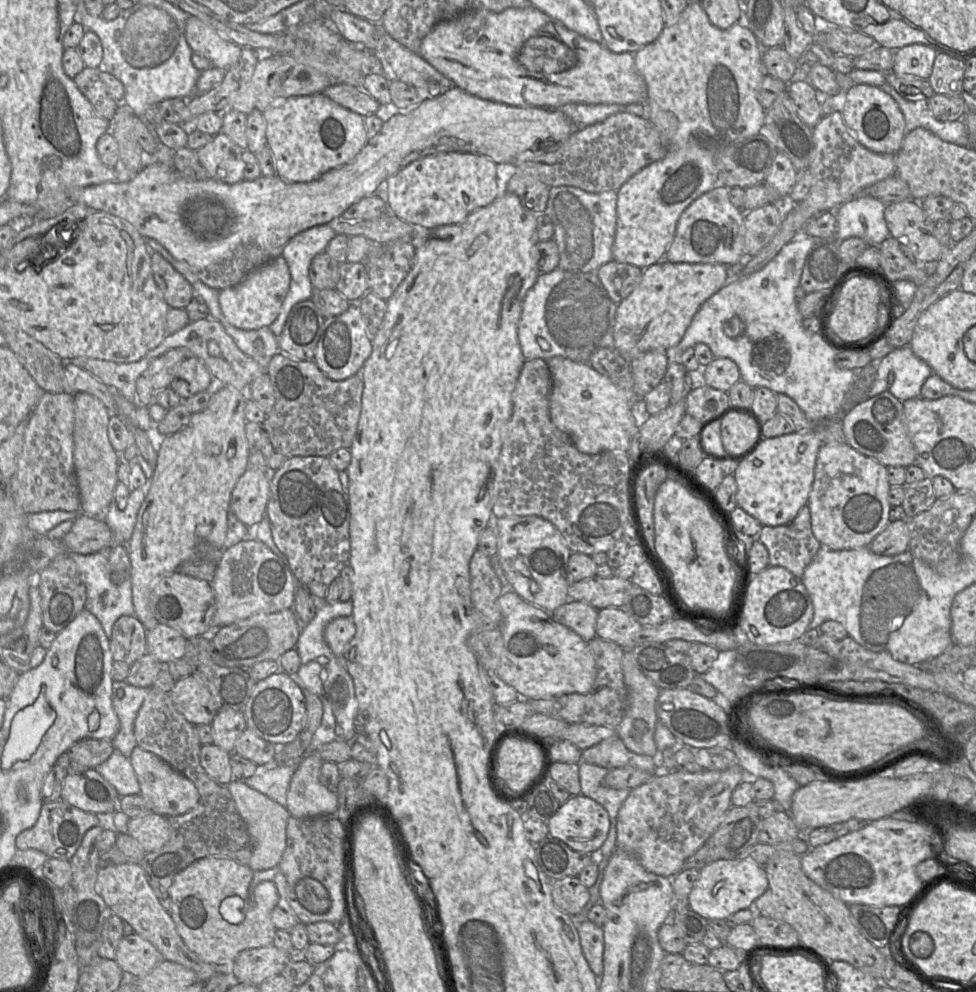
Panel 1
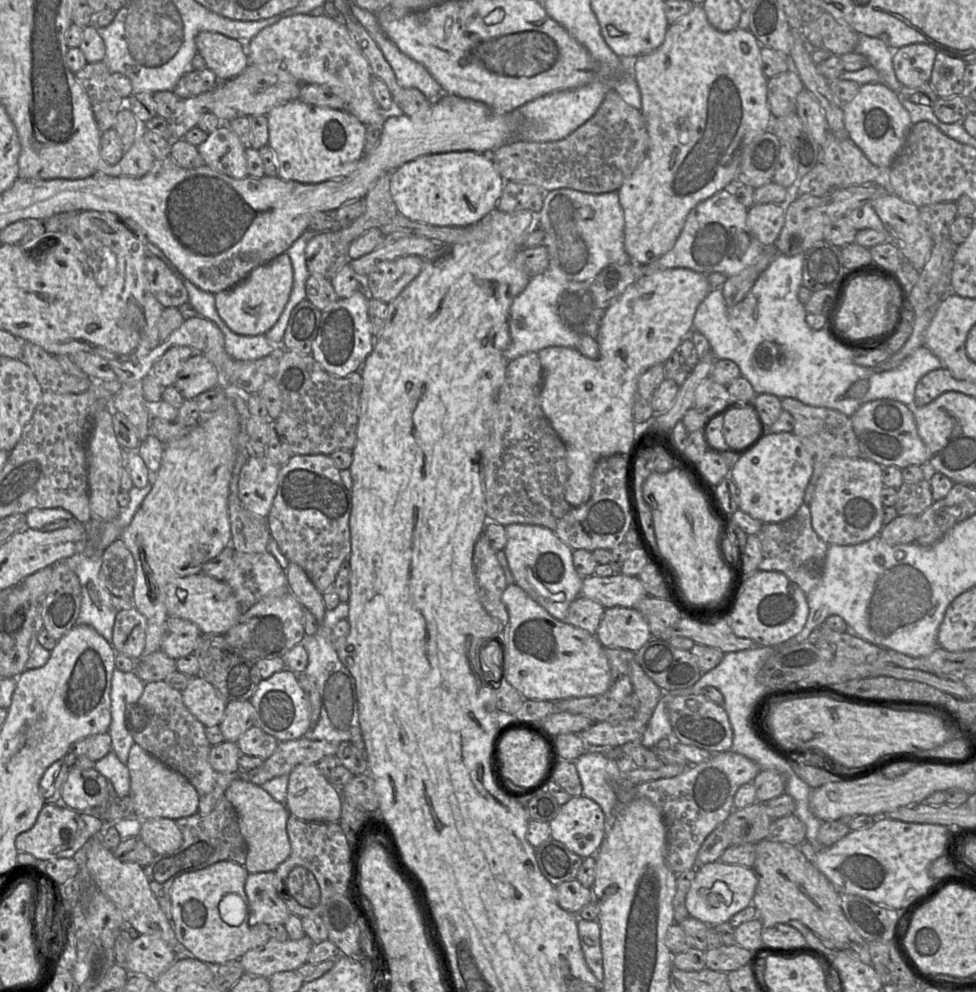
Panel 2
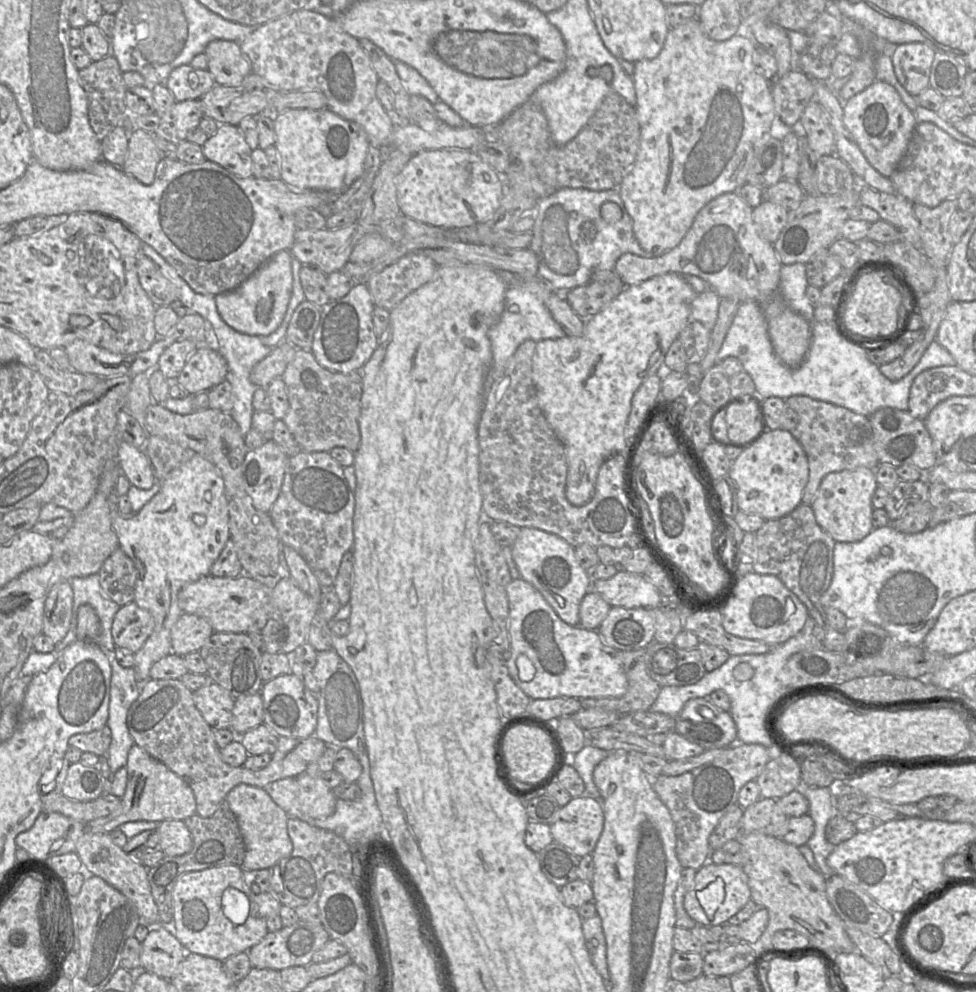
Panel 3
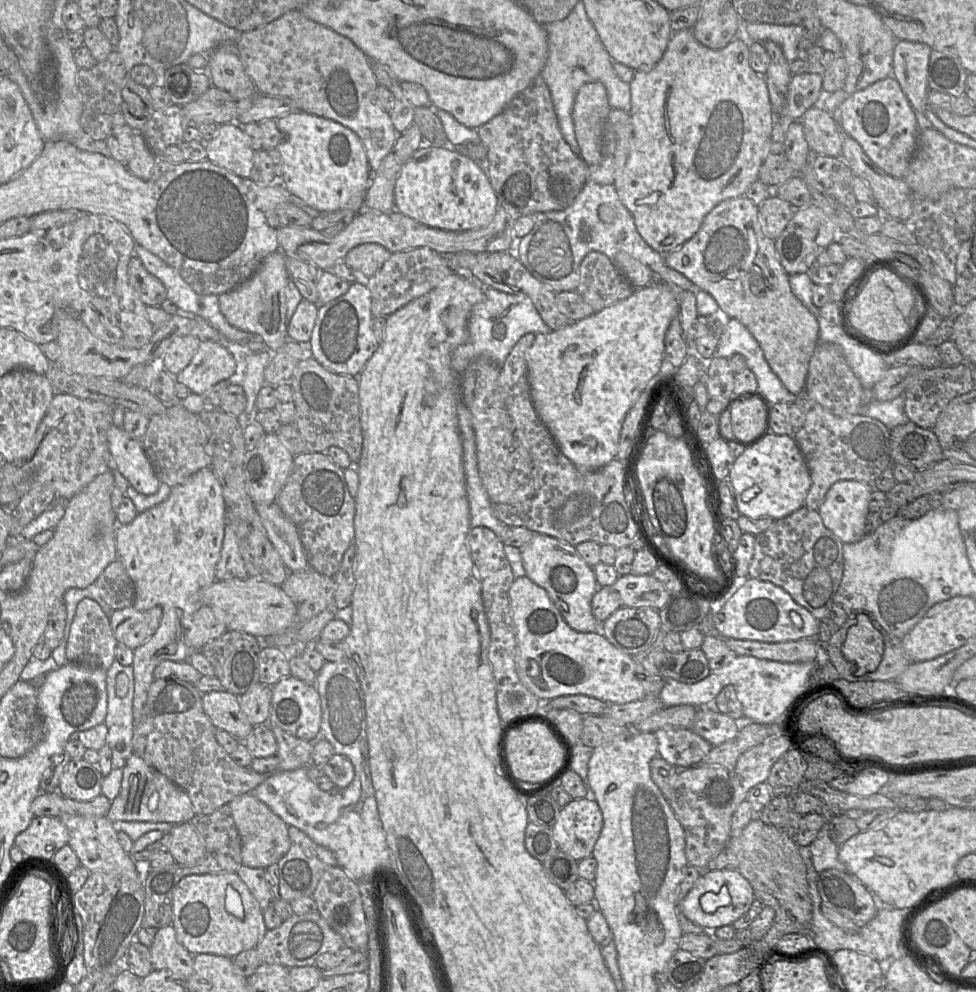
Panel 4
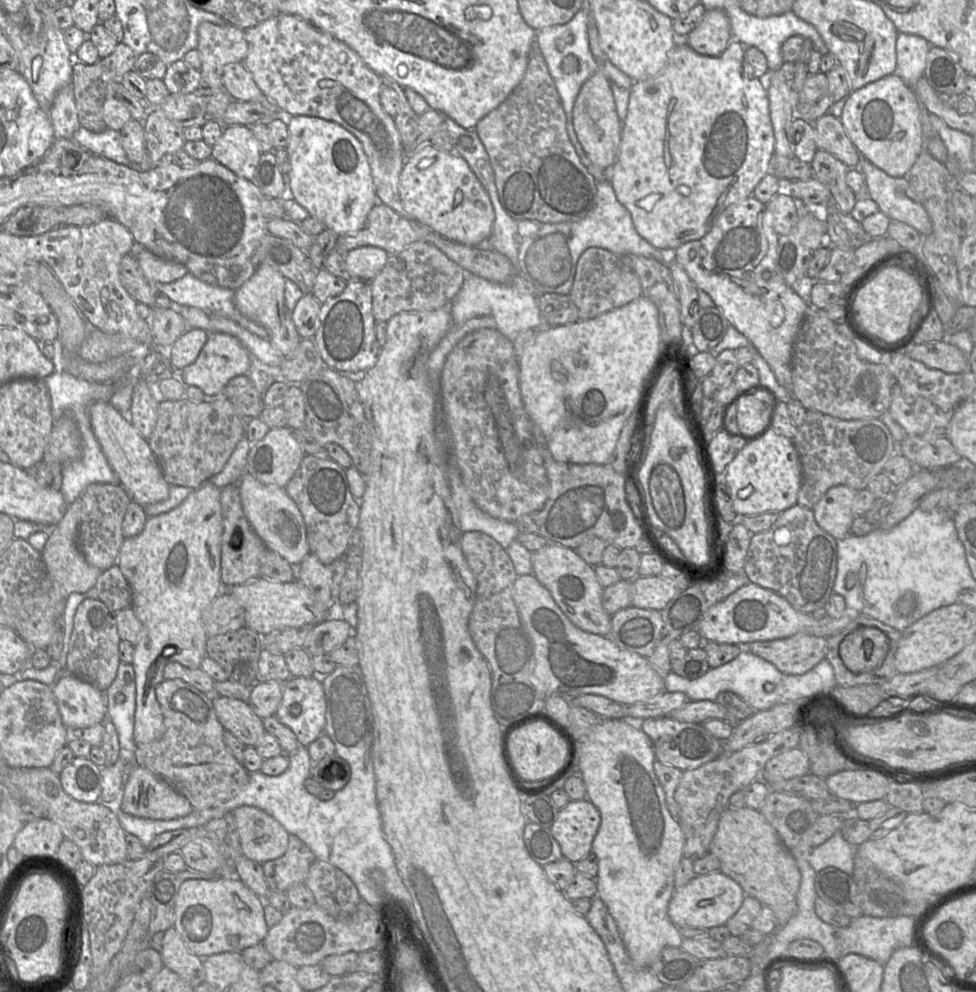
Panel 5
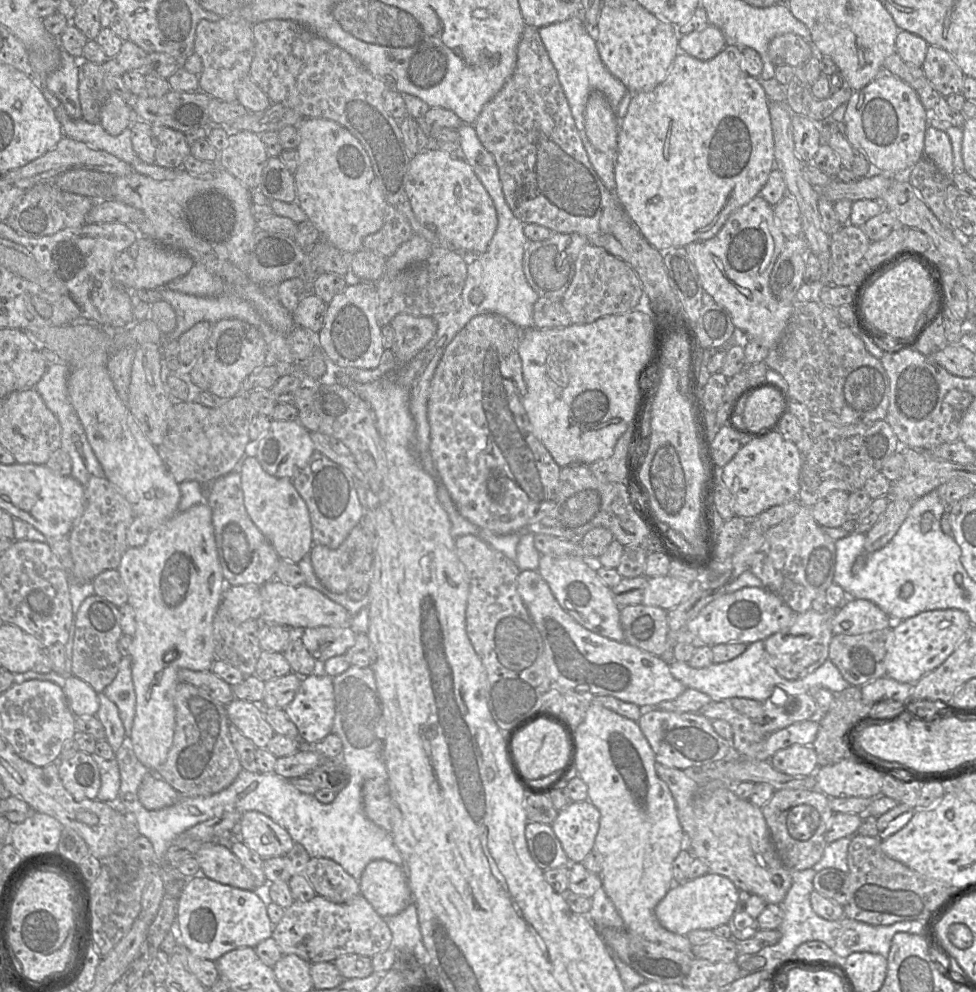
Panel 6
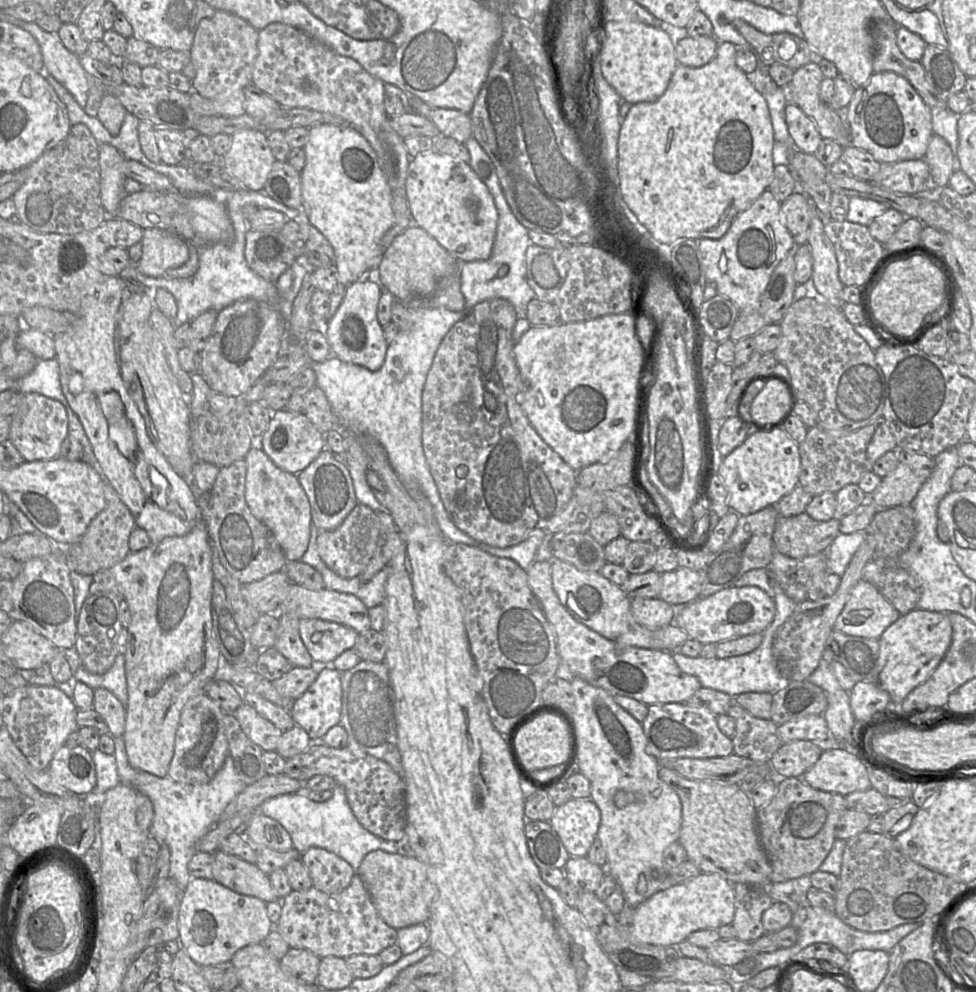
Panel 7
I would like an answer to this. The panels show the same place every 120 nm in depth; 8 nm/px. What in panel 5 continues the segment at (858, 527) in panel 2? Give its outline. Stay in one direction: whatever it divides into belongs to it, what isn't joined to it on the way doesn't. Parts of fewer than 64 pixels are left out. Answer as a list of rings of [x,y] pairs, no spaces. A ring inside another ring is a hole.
[[[837,485],[830,488],[814,505],[813,513],[819,527],[832,535],[836,540],[846,538],[855,518],[852,504],[858,491]]]

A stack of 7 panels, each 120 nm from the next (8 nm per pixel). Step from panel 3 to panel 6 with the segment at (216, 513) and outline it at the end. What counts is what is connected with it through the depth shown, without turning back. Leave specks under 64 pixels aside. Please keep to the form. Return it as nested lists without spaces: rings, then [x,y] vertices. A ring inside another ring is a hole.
[[[204,501],[177,512],[152,529],[144,545],[128,547],[117,569],[136,622],[129,656],[136,707],[128,743],[138,760],[154,771],[165,762],[173,743],[178,671],[208,671],[216,660],[213,620],[226,586],[210,506]]]

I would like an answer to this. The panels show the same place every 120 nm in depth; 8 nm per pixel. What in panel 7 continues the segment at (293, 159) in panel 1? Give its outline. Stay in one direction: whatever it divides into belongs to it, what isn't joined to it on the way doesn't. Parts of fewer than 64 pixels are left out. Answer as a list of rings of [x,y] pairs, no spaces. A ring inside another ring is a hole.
[[[322,124],[309,128],[308,140],[303,147],[305,166],[300,173],[303,211],[333,248],[337,270],[337,286],[330,295],[330,309],[325,317],[329,321],[339,308],[348,286],[365,278],[371,269],[379,267],[384,249],[381,239],[388,231],[395,216],[392,208],[392,191],[382,173],[376,154],[368,141],[349,125]]]

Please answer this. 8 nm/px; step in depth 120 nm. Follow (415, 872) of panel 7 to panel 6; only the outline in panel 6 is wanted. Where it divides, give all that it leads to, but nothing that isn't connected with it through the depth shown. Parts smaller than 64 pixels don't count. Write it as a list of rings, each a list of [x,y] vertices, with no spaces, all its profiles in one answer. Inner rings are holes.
[[[387,860],[368,863],[358,883],[360,894],[381,917],[396,915],[413,902],[403,866]]]

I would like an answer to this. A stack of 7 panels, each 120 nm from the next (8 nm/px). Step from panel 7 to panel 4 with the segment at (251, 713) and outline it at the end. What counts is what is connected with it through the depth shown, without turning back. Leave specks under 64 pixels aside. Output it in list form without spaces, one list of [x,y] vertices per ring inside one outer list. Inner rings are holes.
[[[213,691],[202,696],[205,714],[218,730],[225,730],[243,742],[254,726],[242,712],[239,697],[226,691]]]

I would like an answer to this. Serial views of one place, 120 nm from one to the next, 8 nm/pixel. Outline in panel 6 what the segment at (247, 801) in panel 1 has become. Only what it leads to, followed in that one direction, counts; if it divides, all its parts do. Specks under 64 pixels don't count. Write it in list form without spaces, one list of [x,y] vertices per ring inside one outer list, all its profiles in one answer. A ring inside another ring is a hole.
[[[258,811],[242,814],[239,839],[263,860],[283,856],[294,845],[293,839],[284,828]]]

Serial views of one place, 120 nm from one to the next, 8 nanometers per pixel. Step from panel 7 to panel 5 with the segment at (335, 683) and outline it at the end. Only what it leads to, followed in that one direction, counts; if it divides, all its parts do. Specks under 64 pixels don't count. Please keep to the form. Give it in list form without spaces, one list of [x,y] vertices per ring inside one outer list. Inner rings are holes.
[[[290,677],[283,682],[276,718],[289,727],[302,746],[325,734],[326,699],[320,677]]]

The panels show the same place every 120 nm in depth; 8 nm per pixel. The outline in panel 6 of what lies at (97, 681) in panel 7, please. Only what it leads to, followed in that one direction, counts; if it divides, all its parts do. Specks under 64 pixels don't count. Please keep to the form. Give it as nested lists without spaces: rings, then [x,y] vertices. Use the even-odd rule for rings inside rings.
[[[121,658],[118,673],[103,693],[116,704],[123,722],[126,742],[132,731],[135,717],[136,695],[132,680],[131,658]]]

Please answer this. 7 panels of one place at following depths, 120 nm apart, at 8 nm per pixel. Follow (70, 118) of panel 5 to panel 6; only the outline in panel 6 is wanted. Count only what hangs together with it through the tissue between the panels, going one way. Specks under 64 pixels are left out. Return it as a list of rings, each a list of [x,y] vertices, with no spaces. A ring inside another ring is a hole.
[[[61,47],[60,65],[45,79],[45,87],[59,99],[72,119],[82,118],[78,73],[79,60]]]

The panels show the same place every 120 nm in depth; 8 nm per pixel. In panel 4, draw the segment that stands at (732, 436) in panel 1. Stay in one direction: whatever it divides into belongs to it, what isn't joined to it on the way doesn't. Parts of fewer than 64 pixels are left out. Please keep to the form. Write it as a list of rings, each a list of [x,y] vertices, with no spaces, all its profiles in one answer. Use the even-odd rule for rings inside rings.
[[[757,398],[735,402],[730,409],[733,433],[737,438],[748,441],[757,436],[764,425],[764,405]]]

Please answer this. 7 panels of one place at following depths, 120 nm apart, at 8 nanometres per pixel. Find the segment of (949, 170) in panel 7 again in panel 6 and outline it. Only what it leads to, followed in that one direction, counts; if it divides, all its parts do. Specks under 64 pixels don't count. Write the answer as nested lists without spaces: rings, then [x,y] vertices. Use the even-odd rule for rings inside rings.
[[[930,125],[925,132],[924,156],[930,159],[945,176],[952,177],[953,151],[949,136]]]

